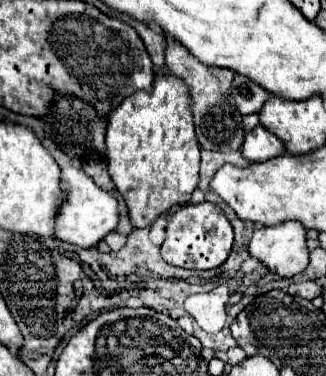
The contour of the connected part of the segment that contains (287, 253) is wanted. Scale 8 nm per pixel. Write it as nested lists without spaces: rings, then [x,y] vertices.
[[[299,221],[257,227],[249,241],[249,253],[279,277],[295,277],[309,265],[305,233],[307,229]]]

